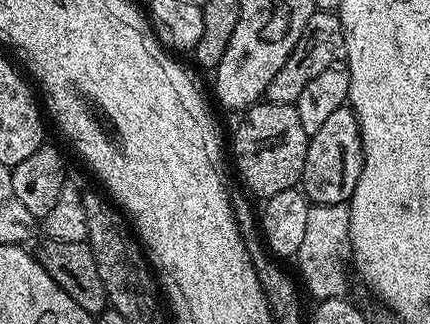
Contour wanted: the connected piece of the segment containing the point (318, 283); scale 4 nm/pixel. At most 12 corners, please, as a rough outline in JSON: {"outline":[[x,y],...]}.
{"outline":[[311,205],[294,260],[315,301],[347,292],[350,210]]}

